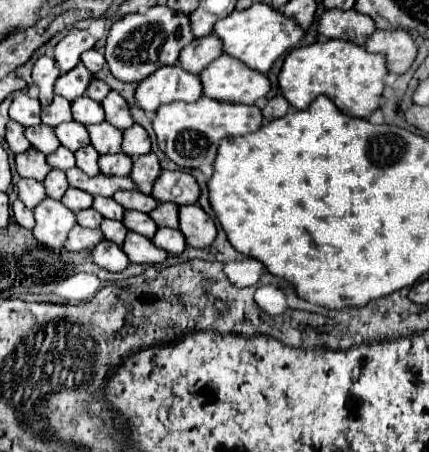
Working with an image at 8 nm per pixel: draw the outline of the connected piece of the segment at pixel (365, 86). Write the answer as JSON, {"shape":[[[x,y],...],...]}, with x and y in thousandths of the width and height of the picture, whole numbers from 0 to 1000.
{"shape":[[[760,88],[681,111],[648,159],[648,195],[690,243],[718,239],[737,212],[755,208],[797,252],[858,261],[886,230],[900,164],[900,133],[890,124],[862,119],[844,102],[807,97],[807,88]]]}

